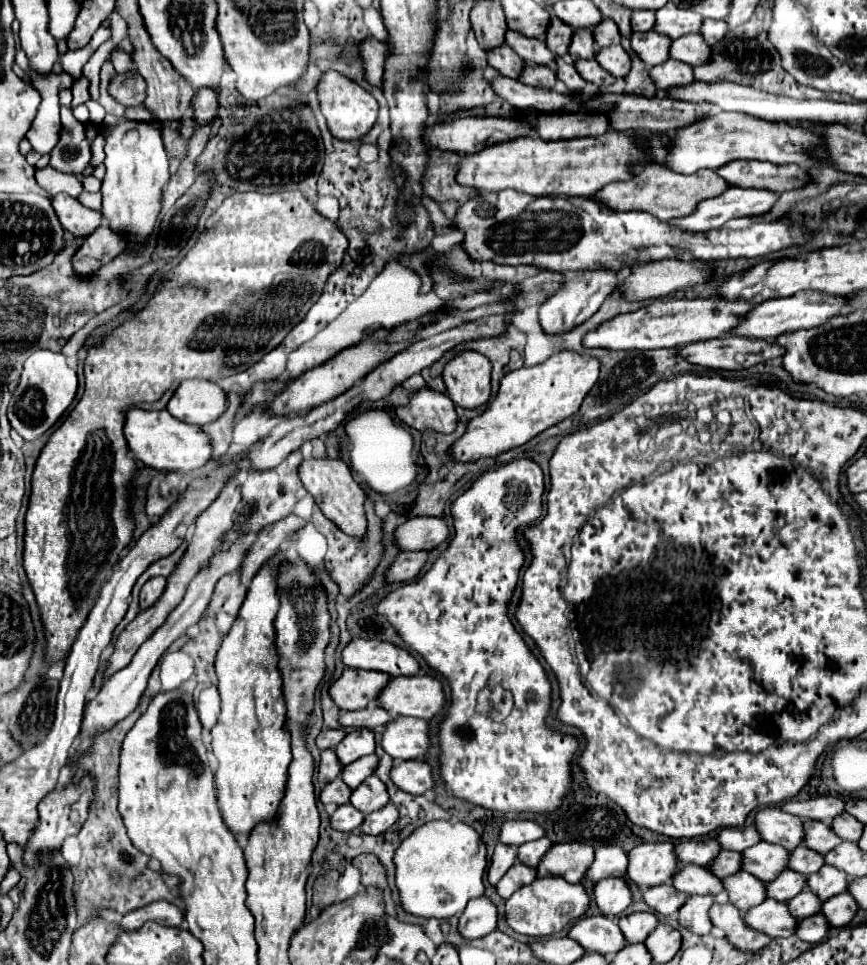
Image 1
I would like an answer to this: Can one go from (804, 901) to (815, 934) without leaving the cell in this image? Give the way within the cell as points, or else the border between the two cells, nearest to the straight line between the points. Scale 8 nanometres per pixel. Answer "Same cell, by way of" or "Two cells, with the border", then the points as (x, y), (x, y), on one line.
Two cells, with the border (799, 920), (814, 916), (815, 914), (818, 914), (822, 911)

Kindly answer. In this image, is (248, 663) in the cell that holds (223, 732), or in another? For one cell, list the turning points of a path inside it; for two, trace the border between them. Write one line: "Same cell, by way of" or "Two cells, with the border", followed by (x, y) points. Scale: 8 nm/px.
Same cell, by way of (228, 719)

